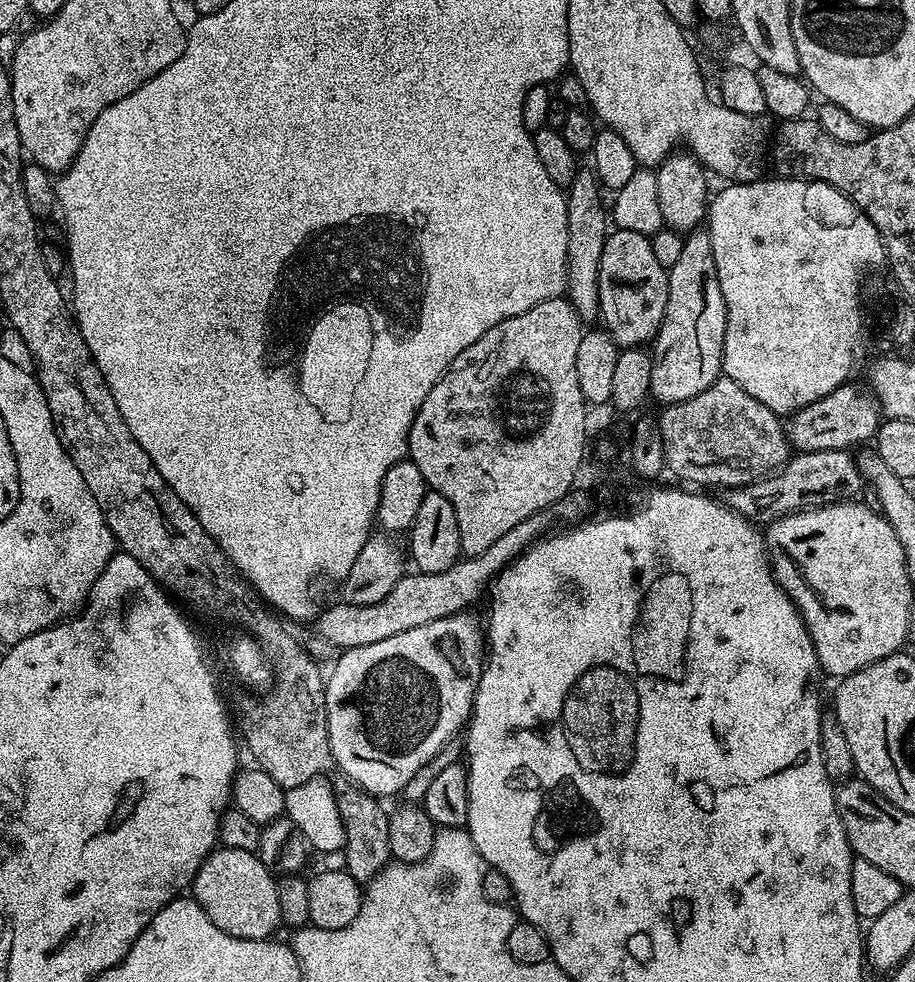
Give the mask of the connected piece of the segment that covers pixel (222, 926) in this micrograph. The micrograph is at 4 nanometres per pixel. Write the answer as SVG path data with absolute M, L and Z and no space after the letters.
M217 847L197 870L196 878L190 885L190 892L200 903L202 910L206 910L210 922L218 926L218 930L226 930L226 934L239 940L267 940L273 935L272 931L276 927L281 927L278 880L273 872L262 863L256 852Z

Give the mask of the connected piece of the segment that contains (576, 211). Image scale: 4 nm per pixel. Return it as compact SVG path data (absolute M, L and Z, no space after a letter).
M581 167L566 186L568 202L568 287L566 299L574 306L581 321L596 320L600 310L598 270L602 262L604 242L610 235L610 212L604 209L602 185L591 167Z

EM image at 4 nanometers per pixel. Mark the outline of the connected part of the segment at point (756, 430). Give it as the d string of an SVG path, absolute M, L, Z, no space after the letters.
M721 378L689 400L669 404L658 427L664 440L667 471L689 480L689 485L741 488L779 472L790 459L785 425L775 412L750 398L738 382Z

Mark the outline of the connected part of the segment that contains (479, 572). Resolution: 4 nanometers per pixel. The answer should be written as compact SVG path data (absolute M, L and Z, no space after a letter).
M552 510L534 513L526 518L526 522L518 522L514 530L502 534L494 546L482 550L482 554L477 556L464 556L454 566L450 566L450 570L442 570L438 574L416 570L413 576L404 574L390 594L373 605L350 605L345 602L330 605L325 612L323 609L315 617L317 634L326 643L333 644L336 650L370 646L370 642L382 642L385 638L394 638L394 634L402 634L402 630L414 630L414 626L426 626L426 622L431 620L441 620L471 609L475 600L483 594L485 597L502 569L517 560L531 544L553 527L551 524L556 520L554 513Z

